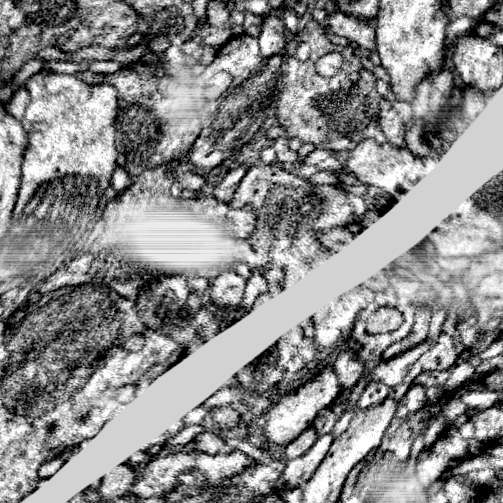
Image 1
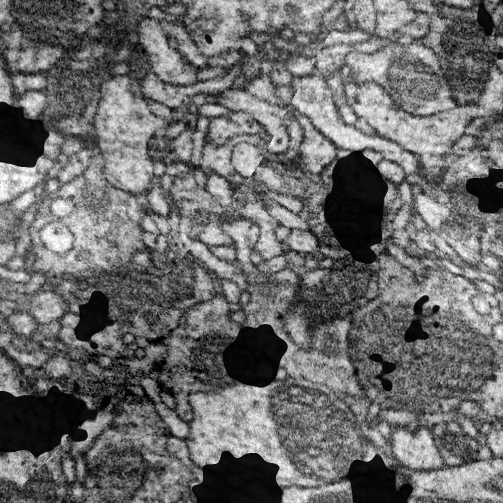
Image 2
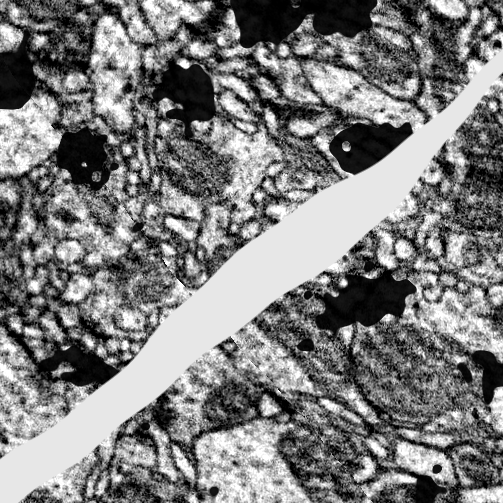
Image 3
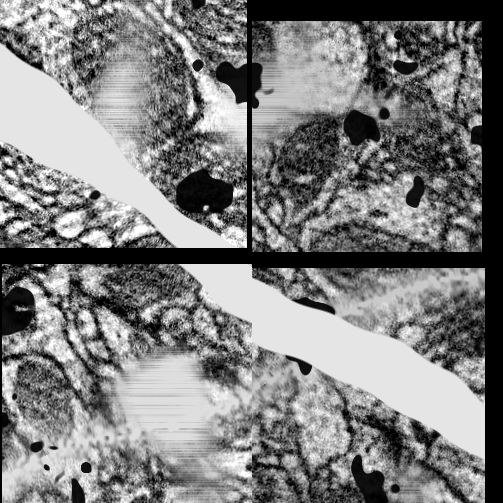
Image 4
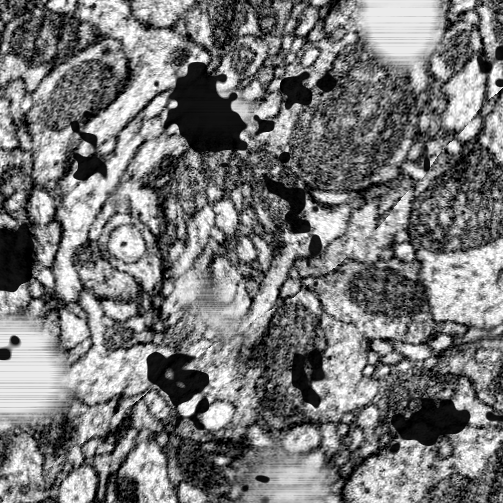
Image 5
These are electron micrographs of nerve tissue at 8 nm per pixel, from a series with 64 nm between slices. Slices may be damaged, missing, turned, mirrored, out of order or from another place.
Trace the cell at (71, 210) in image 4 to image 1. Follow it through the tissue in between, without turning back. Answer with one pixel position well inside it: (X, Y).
(209, 443)

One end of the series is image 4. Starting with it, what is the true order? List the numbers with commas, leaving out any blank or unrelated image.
4, 5, 2, 1, 3

